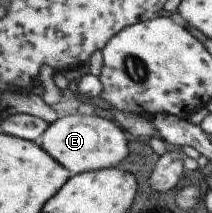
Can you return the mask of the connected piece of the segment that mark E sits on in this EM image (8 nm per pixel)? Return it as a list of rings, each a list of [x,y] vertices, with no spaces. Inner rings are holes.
[[[69,114],[52,121],[41,136],[41,149],[59,165],[63,165],[70,176],[88,171],[115,167],[127,156],[127,141],[120,129],[107,119],[96,115]]]

